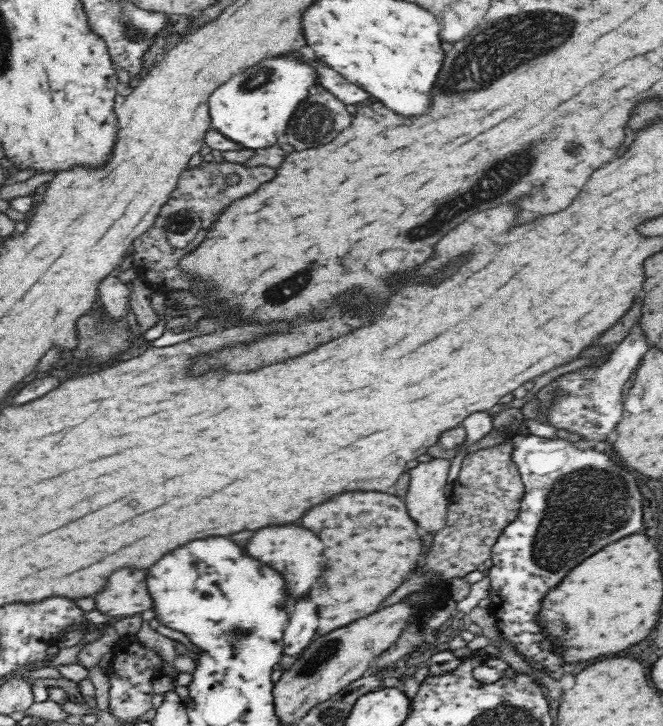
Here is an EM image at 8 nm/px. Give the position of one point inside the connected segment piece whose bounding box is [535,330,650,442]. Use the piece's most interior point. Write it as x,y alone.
590,404

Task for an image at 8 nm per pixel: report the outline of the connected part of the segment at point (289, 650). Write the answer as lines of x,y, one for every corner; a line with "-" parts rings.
308,596
289,600
289,604
290,606
286,609
290,613
290,622
284,630
283,654
296,658
297,654
318,635
320,616
318,616
316,604

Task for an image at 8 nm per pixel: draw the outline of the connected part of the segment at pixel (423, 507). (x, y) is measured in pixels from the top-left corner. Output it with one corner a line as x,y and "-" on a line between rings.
434,457
426,462
412,464
412,470
409,470
410,481
405,501
408,504
410,516
420,524
420,528
433,532
433,534
440,530
443,522
446,521
446,509
449,505
449,499
446,496
446,484
452,482
457,460

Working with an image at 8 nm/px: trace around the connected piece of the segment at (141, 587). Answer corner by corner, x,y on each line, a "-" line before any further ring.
118,570
110,576
108,584
94,598
100,614
116,621
142,613
152,606
152,599
146,590
142,570

